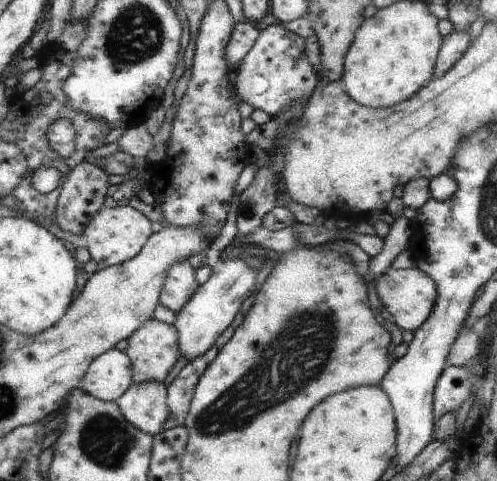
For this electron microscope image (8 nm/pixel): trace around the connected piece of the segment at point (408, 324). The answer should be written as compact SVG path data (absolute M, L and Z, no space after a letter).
M388 267L383 274L374 279L377 298L385 316L409 336L414 330L425 322L425 318L433 310L433 302L437 296L435 285L427 274L423 274L417 267L408 269L394 269Z

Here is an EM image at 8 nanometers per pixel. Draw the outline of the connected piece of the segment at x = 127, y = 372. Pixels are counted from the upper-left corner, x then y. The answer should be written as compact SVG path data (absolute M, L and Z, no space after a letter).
M111 349L89 366L82 389L95 398L115 402L134 383L132 358L124 350Z

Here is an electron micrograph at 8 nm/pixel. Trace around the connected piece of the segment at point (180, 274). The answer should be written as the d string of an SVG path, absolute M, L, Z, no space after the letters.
M181 260L169 269L169 276L165 280L160 302L177 315L185 308L189 297L196 292L197 286L194 269L189 266L187 260Z

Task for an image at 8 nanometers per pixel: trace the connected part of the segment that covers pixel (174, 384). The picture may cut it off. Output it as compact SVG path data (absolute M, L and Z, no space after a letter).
M203 357L186 364L176 378L168 385L169 418L164 430L177 428L185 424L185 415L189 408L193 387L203 370L207 368Z

